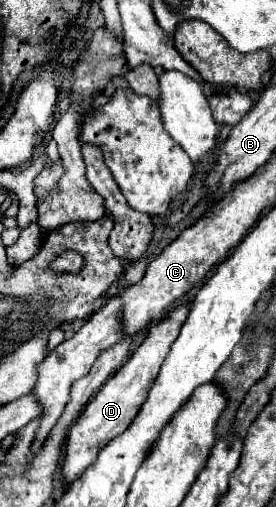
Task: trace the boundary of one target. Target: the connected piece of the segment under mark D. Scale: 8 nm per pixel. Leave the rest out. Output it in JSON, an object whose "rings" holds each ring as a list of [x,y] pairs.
{"rings":[[[176,306],[174,310],[170,310],[166,314],[166,318],[162,318],[156,324],[150,324],[146,338],[132,352],[130,360],[110,380],[106,380],[106,384],[100,388],[100,392],[86,404],[84,412],[74,422],[74,426],[68,430],[68,436],[64,440],[64,448],[66,448],[66,456],[62,462],[64,484],[72,484],[74,480],[78,480],[82,476],[82,472],[96,460],[98,452],[102,448],[106,448],[116,436],[120,436],[132,424],[132,420],[140,412],[142,404],[146,402],[148,392],[160,372],[160,366],[162,366],[164,358],[168,356],[172,342],[178,338],[180,328],[188,318],[188,312],[190,312],[188,306]]]}

